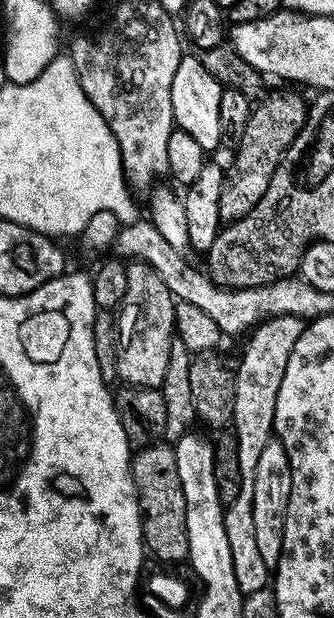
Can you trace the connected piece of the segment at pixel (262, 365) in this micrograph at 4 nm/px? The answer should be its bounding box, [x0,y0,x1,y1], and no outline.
[223,315,306,596]

